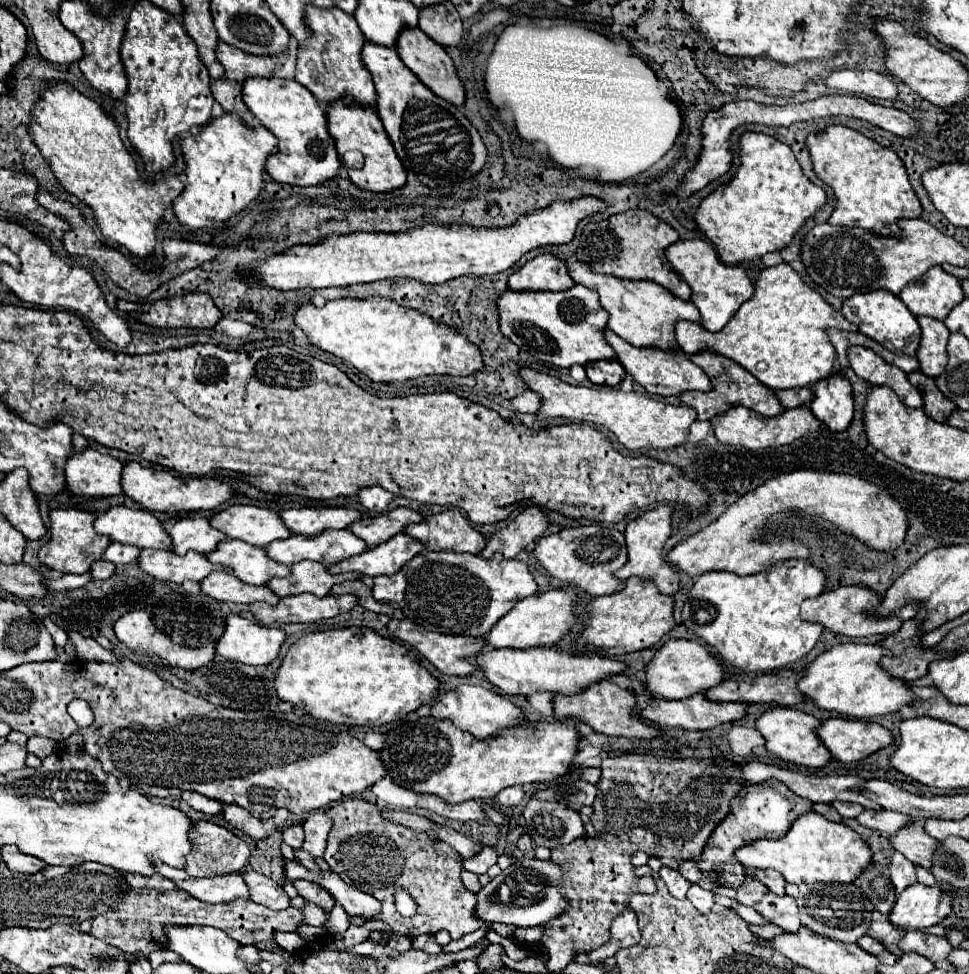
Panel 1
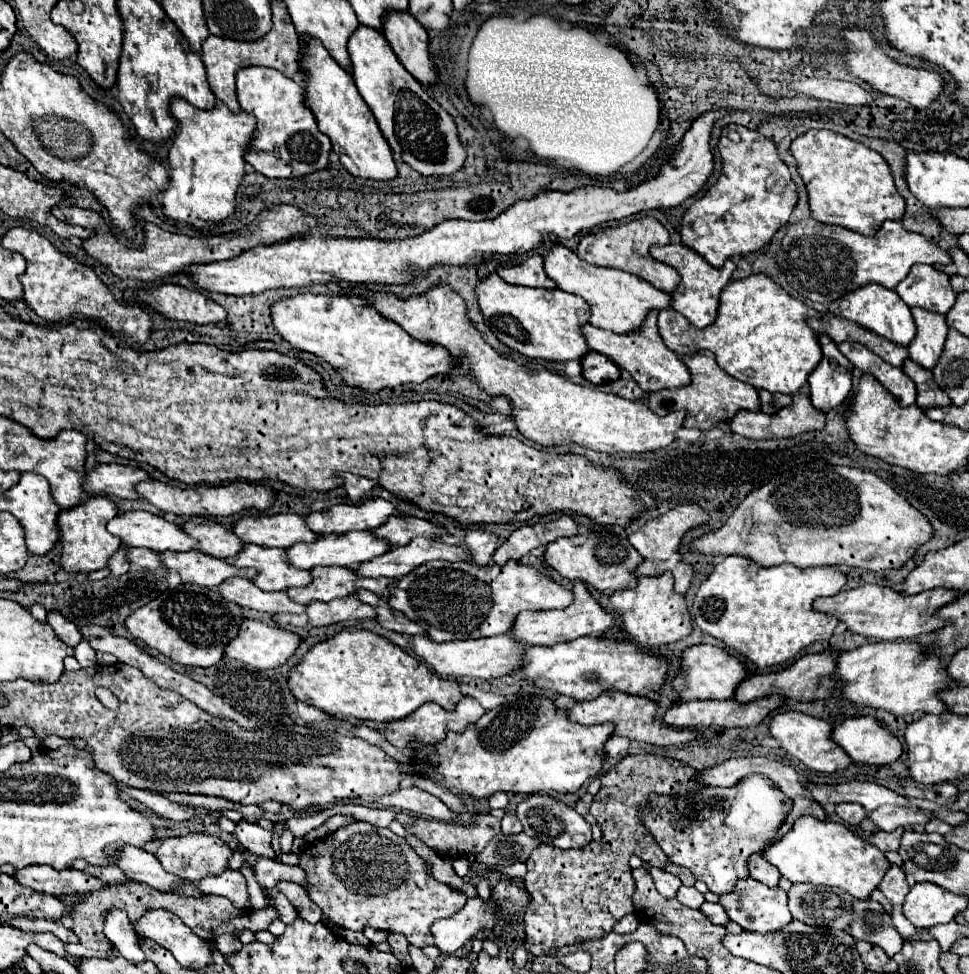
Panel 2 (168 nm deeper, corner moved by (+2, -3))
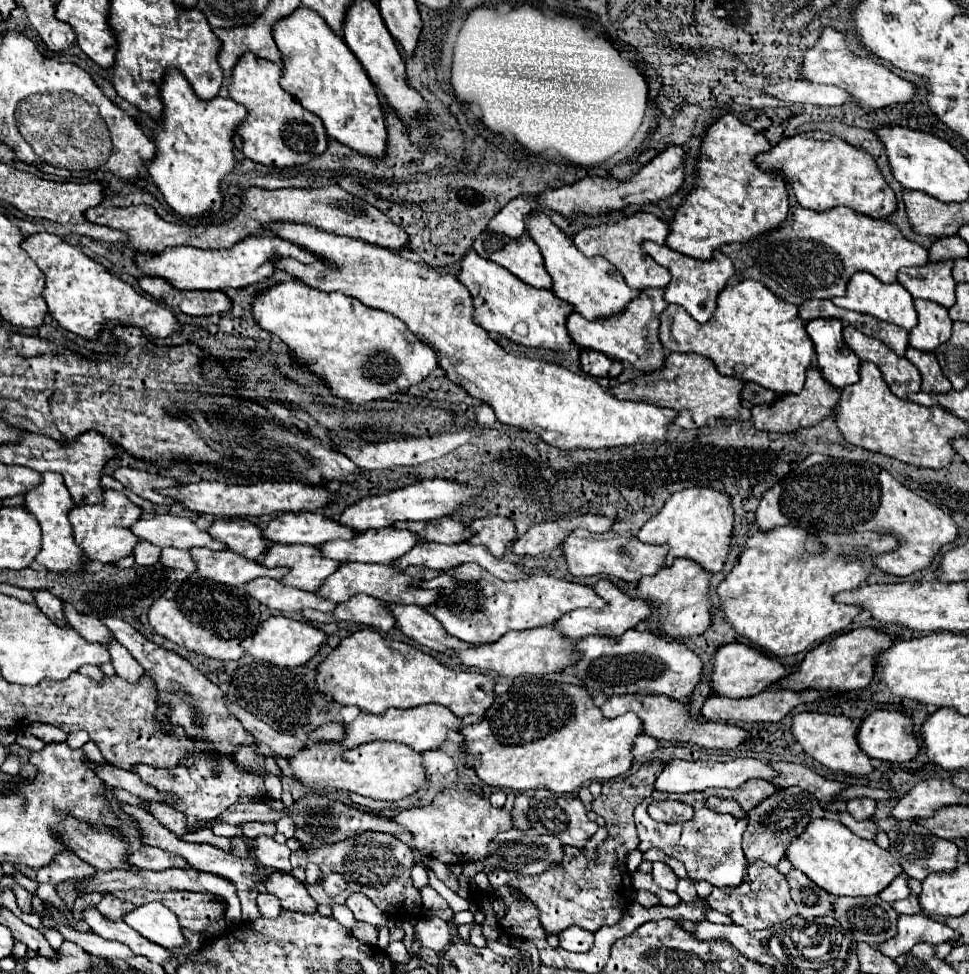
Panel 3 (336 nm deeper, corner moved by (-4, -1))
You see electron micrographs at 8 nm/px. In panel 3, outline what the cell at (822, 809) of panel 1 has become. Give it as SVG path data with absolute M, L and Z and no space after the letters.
M790 786L790 788L778 790L778 794L766 798L748 816L750 824L748 824L748 830L746 830L744 840L742 840L742 848L744 848L746 860L750 864L764 862L768 866L778 866L778 862L784 858L792 838L796 834L800 834L806 828L806 824L810 820L818 818L818 816L824 816L824 810L822 810L818 800L810 792L800 790L798 786Z

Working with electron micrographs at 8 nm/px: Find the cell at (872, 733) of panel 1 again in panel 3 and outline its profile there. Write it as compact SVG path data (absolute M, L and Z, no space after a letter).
M874 710L860 724L858 746L876 760L908 762L920 750L910 726L912 720L900 712Z

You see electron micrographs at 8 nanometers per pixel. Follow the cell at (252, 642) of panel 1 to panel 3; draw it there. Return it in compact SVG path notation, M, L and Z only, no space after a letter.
M270 616L268 620L264 620L258 630L242 640L242 648L246 654L258 658L258 660L264 660L272 666L282 666L282 668L296 668L296 666L302 666L304 662L308 662L320 648L320 644L326 642L326 634L320 632L318 628L306 624L306 622L298 622L298 620L292 620L292 618L286 618L286 616Z

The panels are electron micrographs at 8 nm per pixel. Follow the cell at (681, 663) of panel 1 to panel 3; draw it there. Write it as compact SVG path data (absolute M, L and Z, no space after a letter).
M732 642L720 646L714 656L712 656L712 674L710 674L710 686L712 692L718 696L726 698L744 698L744 696L754 696L762 688L772 686L780 678L784 678L790 670L784 668L780 662L766 658L758 650L742 644L742 642Z

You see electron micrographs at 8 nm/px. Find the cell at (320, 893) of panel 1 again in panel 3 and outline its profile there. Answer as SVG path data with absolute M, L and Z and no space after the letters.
M274 872L266 880L266 890L270 894L278 896L286 910L302 912L302 914L314 914L316 912L316 902L310 898L306 886L302 882L298 882L292 874Z

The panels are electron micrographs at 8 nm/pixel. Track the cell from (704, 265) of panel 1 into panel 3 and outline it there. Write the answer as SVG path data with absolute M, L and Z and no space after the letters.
M644 242L642 246L644 246L644 250L646 250L660 266L668 268L670 274L672 274L670 284L664 288L664 300L666 300L668 304L678 304L678 306L682 306L694 320L698 320L698 322L702 322L702 324L708 322L708 320L712 318L714 310L716 310L716 298L718 298L718 294L722 292L722 288L726 286L726 282L728 282L728 280L732 278L732 274L734 274L734 264L732 264L732 260L730 260L724 252L720 252L720 250L714 252L714 258L712 258L710 262L704 262L704 260L694 260L694 258L690 258L690 256L686 256L686 254L680 254L680 252L672 250L672 248L668 248L668 246L658 246L658 244L654 244L654 242Z

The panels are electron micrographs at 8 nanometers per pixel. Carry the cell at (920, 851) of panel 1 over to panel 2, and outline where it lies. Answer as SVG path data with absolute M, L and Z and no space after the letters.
M898 828L898 830L892 830L892 832L882 832L882 830L878 830L878 832L874 832L872 834L872 838L870 838L870 842L878 848L878 850L882 850L882 852L886 852L886 850L898 850L898 846L900 846L900 836L902 836L902 830Z

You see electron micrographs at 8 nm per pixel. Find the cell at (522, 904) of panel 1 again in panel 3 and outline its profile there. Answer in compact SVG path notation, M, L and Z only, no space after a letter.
M438 916L420 918L416 922L416 936L422 946L426 946L434 952L444 952L454 938L454 924L450 920L442 920Z

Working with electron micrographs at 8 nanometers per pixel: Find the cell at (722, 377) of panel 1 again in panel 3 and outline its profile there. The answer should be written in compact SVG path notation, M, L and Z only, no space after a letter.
M684 352L684 354L668 354L666 368L644 374L632 382L618 384L612 388L612 394L620 400L638 400L654 406L666 406L680 412L676 424L682 428L702 428L710 418L738 418L740 416L740 394L744 388L744 380L730 378L718 372L710 358Z

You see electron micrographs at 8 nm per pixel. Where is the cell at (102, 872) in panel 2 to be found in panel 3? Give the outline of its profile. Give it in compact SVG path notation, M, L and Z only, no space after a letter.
M66 852L66 854L58 854L58 862L54 862L54 866L44 866L42 870L34 870L34 868L20 868L28 878L32 878L34 882L48 882L58 886L64 880L80 880L80 878L88 878L94 876L98 870L90 864L86 864L84 860L80 860L78 856L74 856L74 852Z

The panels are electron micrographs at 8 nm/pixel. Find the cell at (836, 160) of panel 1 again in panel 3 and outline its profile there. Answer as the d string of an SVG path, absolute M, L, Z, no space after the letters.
M806 132L784 138L770 152L760 154L756 162L764 170L782 170L784 178L792 184L798 202L814 212L846 206L872 218L888 218L898 206L894 190L884 180L874 158L866 150L852 146L828 132Z

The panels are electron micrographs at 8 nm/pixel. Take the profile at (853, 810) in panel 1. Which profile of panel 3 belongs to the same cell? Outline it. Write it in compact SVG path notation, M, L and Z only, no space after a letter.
M854 798L848 800L848 812L856 818L856 820L868 820L874 816L876 810L876 802L870 798Z

